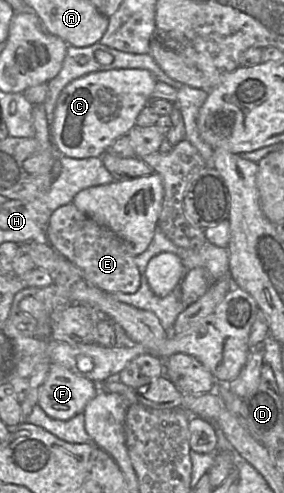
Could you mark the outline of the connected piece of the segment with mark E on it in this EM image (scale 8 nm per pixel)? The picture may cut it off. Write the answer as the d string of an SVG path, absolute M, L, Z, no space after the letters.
M73 203L63 205L53 212L46 228L45 240L74 264L88 283L107 293L134 293L140 286L141 275L132 246L78 210Z

